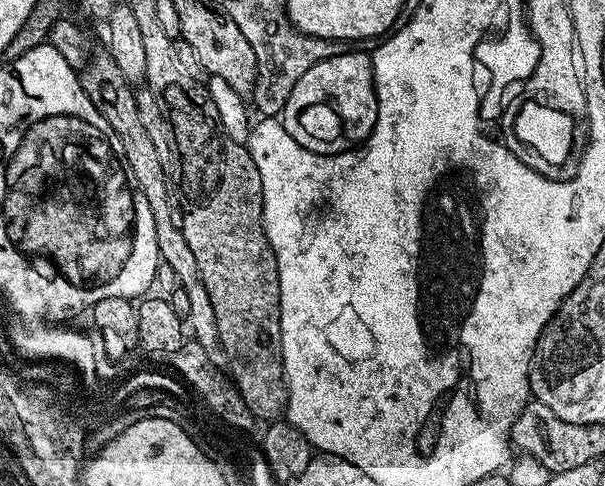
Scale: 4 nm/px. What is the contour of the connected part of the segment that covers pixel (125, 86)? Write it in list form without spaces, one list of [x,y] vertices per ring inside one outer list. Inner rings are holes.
[[[109,52],[95,53],[90,61],[81,67],[80,81],[88,100],[92,100],[92,104],[96,104],[96,112],[100,112],[100,116],[104,116],[104,120],[108,120],[108,124],[112,124],[112,132],[116,132],[116,137],[120,139],[120,144],[124,147],[124,156],[128,159],[128,168],[132,168],[132,176],[136,180],[140,192],[144,192],[144,200],[148,200],[148,208],[152,208],[152,220],[156,224],[156,244],[158,245],[159,259],[166,262],[168,268],[172,268],[172,272],[176,272],[178,284],[188,292],[189,313],[184,320],[185,329],[187,331],[194,330],[193,337],[199,345],[209,352],[213,351],[218,346],[216,314],[212,312],[212,304],[208,300],[208,290],[204,288],[204,280],[200,276],[200,270],[196,268],[196,256],[192,256],[192,248],[188,248],[188,240],[184,240],[182,227],[176,221],[175,207],[174,210],[170,207],[170,186],[172,190],[172,182],[166,179],[168,177],[166,165],[164,160],[160,160],[160,152],[156,149],[156,143],[152,141],[152,136],[148,136],[144,124],[140,124],[138,95],[135,87],[124,78],[119,65],[116,64]]]

